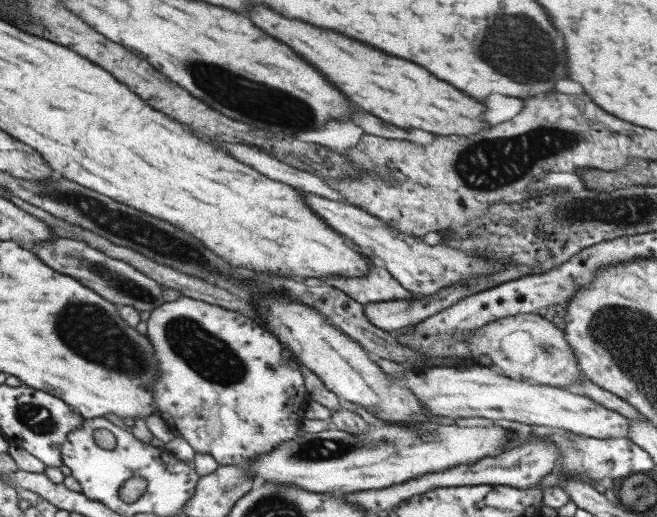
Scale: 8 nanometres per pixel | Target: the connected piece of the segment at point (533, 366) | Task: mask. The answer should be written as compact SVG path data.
M537 314L499 318L465 336L467 336L467 346L473 352L477 350L479 354L487 356L493 362L493 368L501 370L501 374L507 378L527 380L539 386L555 386L555 388L569 388L587 380L585 374L577 368L573 350L569 342L565 342L561 324L547 322Z

